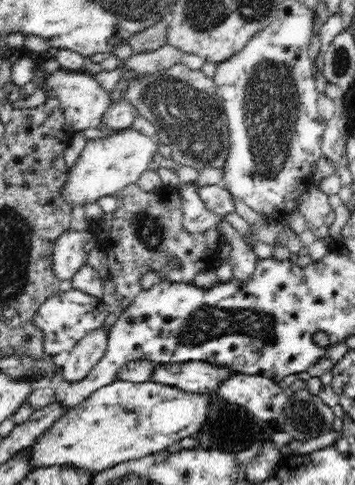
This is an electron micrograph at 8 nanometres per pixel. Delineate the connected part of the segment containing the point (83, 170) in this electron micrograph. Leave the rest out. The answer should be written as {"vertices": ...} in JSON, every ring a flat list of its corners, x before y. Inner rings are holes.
{"vertices":[[131,128,87,141,76,164,67,174,63,198,69,205,83,206,84,202,94,203,99,197,117,194,127,185,137,183,138,178,149,169,154,156,158,154,159,144,156,137,143,135]]}

